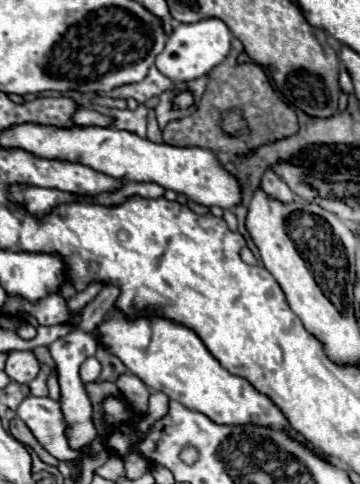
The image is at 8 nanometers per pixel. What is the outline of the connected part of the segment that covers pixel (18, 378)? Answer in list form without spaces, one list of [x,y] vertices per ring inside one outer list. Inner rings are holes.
[[[10,352],[4,366],[4,372],[10,376],[10,380],[18,384],[26,384],[34,380],[38,370],[40,370],[40,364],[32,352]]]

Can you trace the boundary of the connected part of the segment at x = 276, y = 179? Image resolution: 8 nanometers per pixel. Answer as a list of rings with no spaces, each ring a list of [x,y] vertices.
[[[274,170],[264,172],[262,188],[268,192],[268,196],[272,196],[276,200],[292,200],[294,198],[294,192],[288,188],[288,184]]]

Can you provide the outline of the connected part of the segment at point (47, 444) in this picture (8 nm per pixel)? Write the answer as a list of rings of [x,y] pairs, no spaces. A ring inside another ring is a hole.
[[[26,396],[20,404],[16,414],[26,422],[26,426],[34,432],[40,444],[58,460],[74,462],[78,458],[76,452],[68,448],[64,438],[64,420],[60,412],[60,404],[48,396]]]

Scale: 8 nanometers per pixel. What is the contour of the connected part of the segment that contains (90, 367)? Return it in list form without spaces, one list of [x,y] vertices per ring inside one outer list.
[[[88,358],[82,366],[80,366],[80,376],[84,382],[96,380],[100,376],[100,362],[96,358]]]

